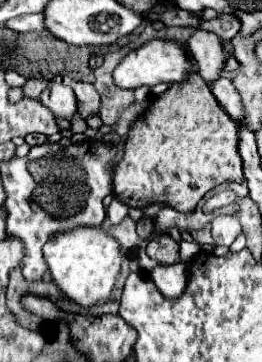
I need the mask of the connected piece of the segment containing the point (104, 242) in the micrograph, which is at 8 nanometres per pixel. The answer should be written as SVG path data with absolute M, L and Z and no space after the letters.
M78 227L76 231L64 231L54 235L44 245L44 259L48 263L50 275L60 287L60 291L74 299L82 307L92 307L110 297L116 277L122 269L124 251L118 241L100 227Z

